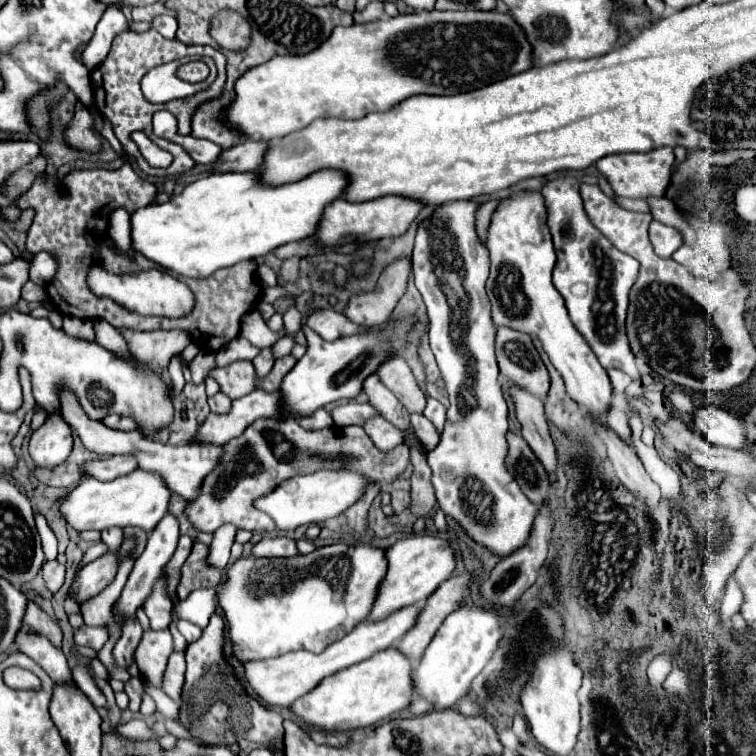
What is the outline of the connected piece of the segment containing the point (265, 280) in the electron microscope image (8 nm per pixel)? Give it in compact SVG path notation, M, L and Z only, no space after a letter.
M259 266L257 278L261 280L263 286L277 286L277 284L279 284L279 282L277 282L277 274L275 274L269 266Z

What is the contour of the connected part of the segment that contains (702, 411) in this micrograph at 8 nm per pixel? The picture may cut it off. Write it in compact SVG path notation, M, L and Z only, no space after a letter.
M701 406L693 414L694 427L705 434L713 446L745 448L745 426L739 418L717 406Z

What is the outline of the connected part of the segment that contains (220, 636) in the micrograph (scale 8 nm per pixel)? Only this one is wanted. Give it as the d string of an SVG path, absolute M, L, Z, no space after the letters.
M219 614L211 616L209 626L203 636L187 646L187 674L183 686L183 706L181 724L199 738L201 744L229 746L237 742L237 736L247 736L247 740L257 744L277 744L283 738L283 716L275 710L265 708L255 698L251 698L235 676L233 668L223 656L225 644L225 620Z

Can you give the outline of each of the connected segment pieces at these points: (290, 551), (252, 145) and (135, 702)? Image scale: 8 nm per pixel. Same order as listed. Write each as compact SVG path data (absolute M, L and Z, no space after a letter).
M265 536L261 542L257 542L253 546L253 556L257 556L257 558L291 558L295 554L299 554L299 552L291 538Z
M243 140L229 150L223 150L219 160L215 162L217 172L245 172L245 170L259 170L263 166L263 158L267 154L269 142L263 140Z
M131 677L125 684L124 691L129 697L128 708L133 712L138 712L140 710L142 695L144 693L144 688L139 677Z

